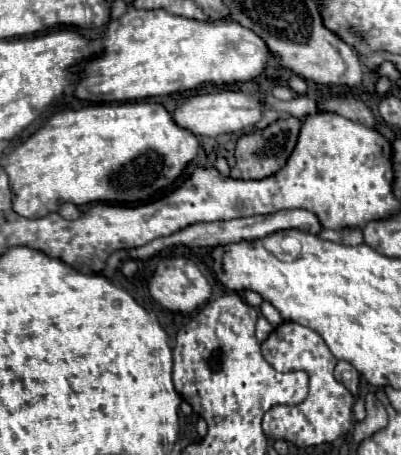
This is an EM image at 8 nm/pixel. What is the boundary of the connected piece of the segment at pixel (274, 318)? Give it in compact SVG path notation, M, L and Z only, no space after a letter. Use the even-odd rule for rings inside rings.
M267 301L261 305L261 315L263 315L263 317L265 317L273 327L277 327L277 325L281 325L281 323L283 323L283 319L281 319L279 311L277 311L271 303L267 303Z

